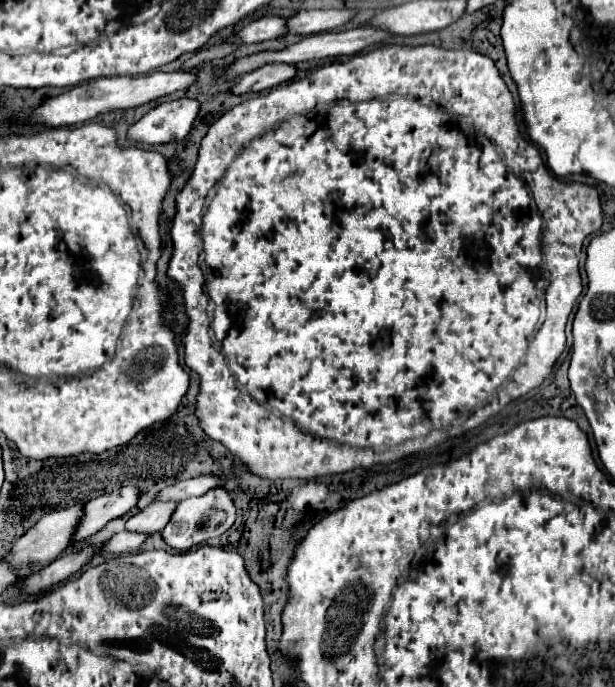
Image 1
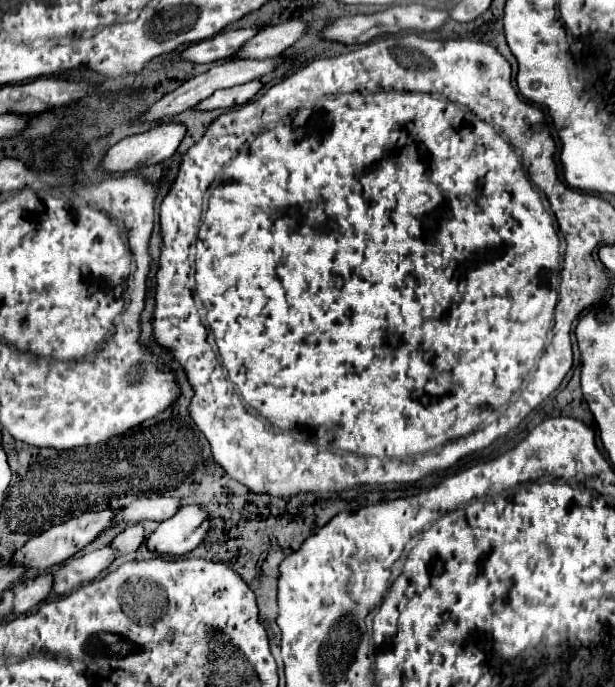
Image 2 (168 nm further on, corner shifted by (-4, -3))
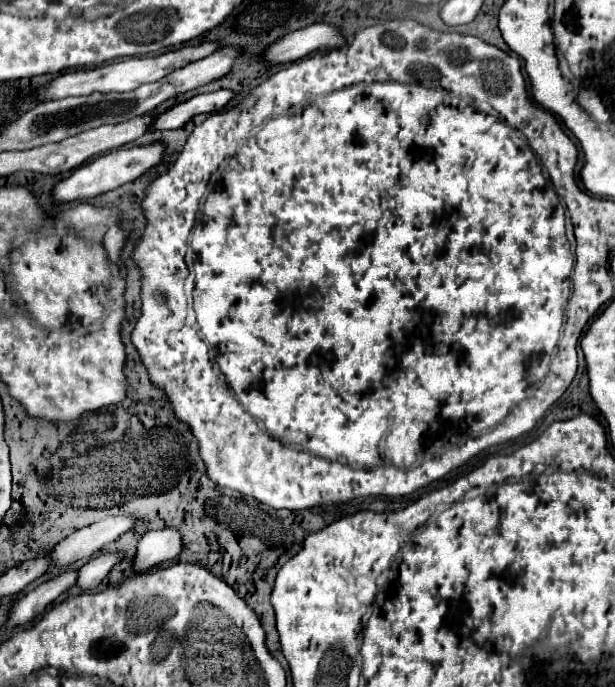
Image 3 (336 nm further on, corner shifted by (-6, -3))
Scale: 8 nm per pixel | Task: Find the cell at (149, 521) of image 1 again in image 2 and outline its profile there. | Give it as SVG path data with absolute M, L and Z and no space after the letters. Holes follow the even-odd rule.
M128 525L122 533L116 535L116 539L110 543L110 547L114 549L116 557L124 557L128 553L134 553L142 541L144 541L142 525Z

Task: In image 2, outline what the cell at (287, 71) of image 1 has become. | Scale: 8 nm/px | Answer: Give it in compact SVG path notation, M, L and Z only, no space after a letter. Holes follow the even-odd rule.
M248 81L230 89L220 89L218 93L210 95L208 99L200 101L194 109L198 111L212 111L212 109L230 109L230 107L240 107L244 103L248 103L258 91L262 89L260 81Z

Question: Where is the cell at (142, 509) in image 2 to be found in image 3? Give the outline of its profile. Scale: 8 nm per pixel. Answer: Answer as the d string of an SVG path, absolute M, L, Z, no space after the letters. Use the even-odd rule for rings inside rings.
M124 515L124 517L106 517L98 523L92 523L60 541L52 549L52 557L56 557L56 565L62 567L74 565L76 561L88 559L90 555L98 553L106 543L116 541L126 531L132 531L136 527L136 521L138 517Z

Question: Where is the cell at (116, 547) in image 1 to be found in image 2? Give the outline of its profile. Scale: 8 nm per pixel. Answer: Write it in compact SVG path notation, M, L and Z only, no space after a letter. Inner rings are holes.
M110 547L86 553L78 559L70 559L62 567L54 571L54 589L52 595L66 595L74 589L78 589L84 583L94 581L100 577L102 571L114 561L114 551Z

